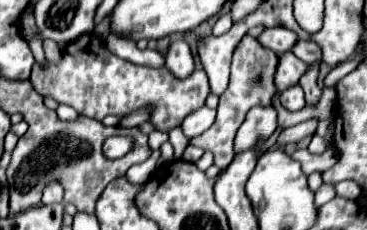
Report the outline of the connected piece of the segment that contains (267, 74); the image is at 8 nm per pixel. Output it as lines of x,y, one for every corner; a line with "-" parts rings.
245,34
241,38
241,42
237,44
237,48
233,52
233,62
231,62
229,86
219,96
217,118
207,132
203,132
201,136
191,140
193,146
199,146
203,150
211,150
215,154
215,166
217,168
227,168
231,164
231,160
233,160
233,140
235,140
235,132
239,130
239,124
243,124
243,116
253,106
261,104
261,96
263,96
263,106
273,104
273,98
277,94
277,88
275,88
275,82
273,82
277,62
279,62
279,56
273,50
267,50
265,46
261,46
257,42
257,38
253,38
249,34

